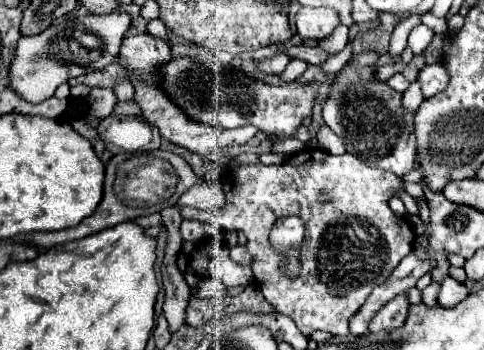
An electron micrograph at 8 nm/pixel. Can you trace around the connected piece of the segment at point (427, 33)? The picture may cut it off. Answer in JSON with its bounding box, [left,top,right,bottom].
[408,25,434,55]

